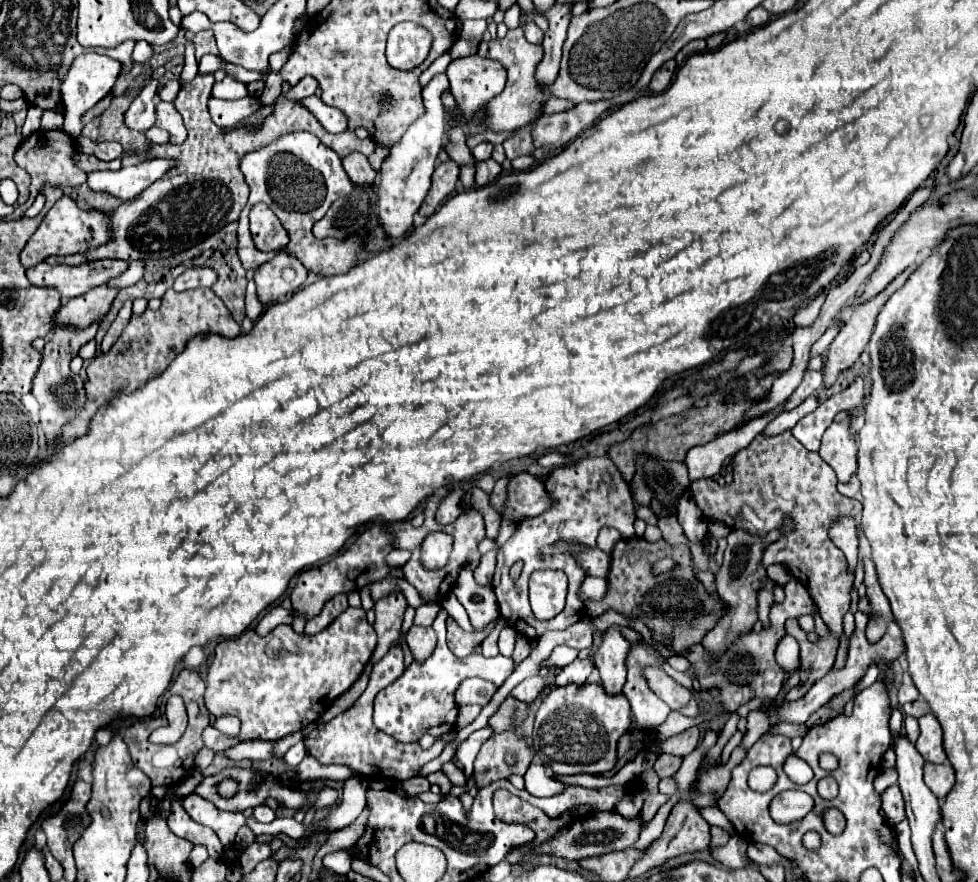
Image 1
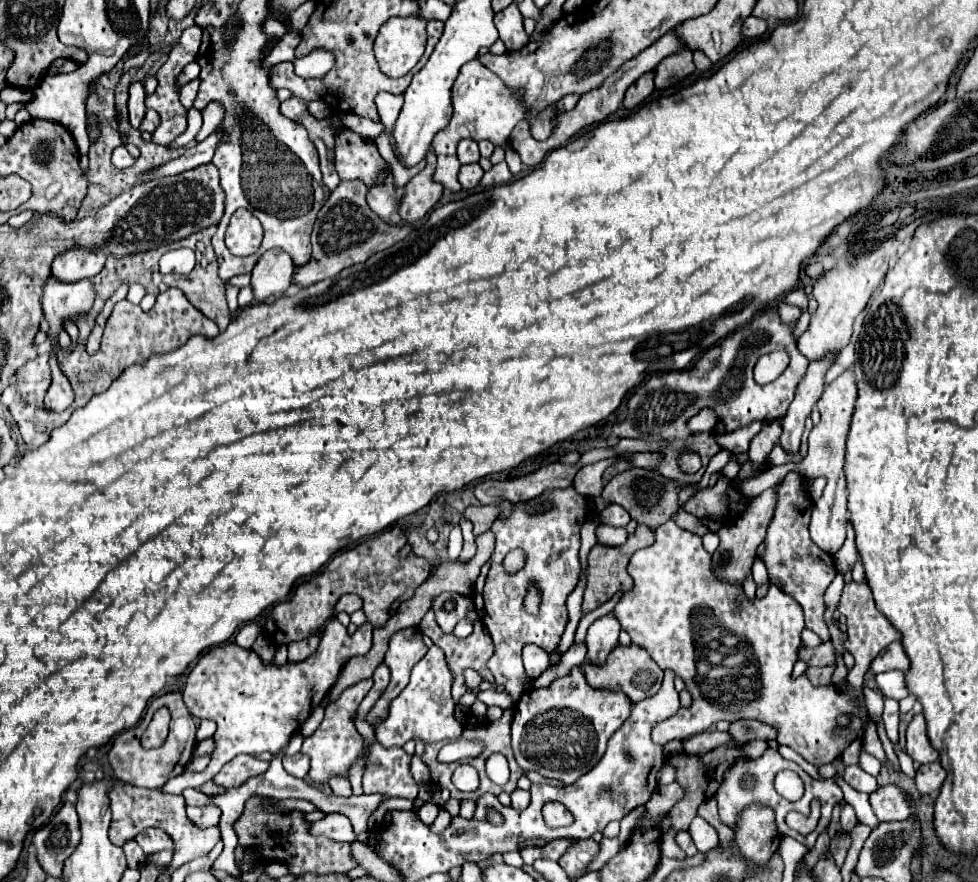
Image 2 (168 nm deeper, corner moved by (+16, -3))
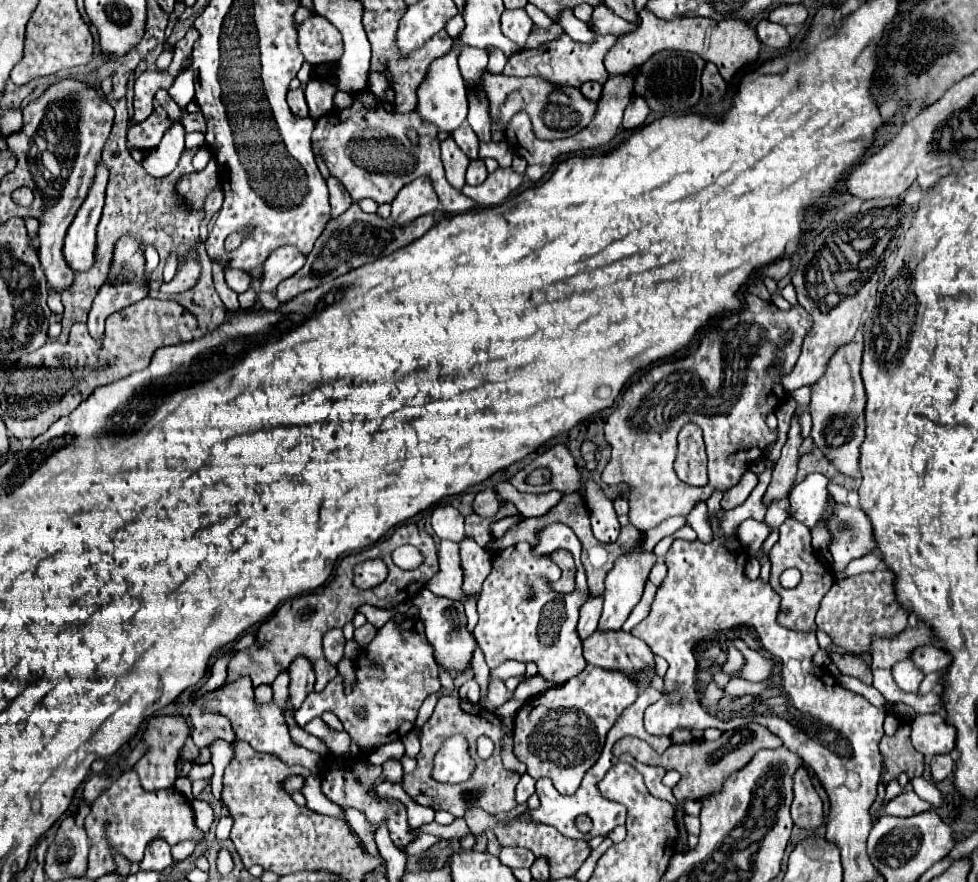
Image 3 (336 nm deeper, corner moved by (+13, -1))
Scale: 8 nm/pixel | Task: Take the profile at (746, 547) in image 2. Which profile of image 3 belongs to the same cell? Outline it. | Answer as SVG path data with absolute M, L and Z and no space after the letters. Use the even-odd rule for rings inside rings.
M797 417L789 429L789 437L787 443L781 451L781 459L777 461L775 469L773 469L773 479L771 485L765 493L765 501L767 505L775 499L783 499L789 495L793 481L795 481L795 473L797 473L797 461L799 461L799 445L803 443L803 437L799 433L799 423Z

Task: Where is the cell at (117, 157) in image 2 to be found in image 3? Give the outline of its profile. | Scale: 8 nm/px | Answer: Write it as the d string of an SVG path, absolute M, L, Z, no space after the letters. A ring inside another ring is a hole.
M175 123L167 131L165 139L161 141L161 145L157 149L153 149L149 153L149 157L145 157L143 169L151 177L167 177L177 167L179 157L181 157L183 149L185 149L183 139L185 139L185 129L183 129L183 125Z

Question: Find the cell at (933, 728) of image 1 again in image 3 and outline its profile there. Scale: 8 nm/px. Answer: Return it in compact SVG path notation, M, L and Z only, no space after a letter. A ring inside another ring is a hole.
M939 713L917 715L911 721L911 741L913 747L927 759L941 753L951 753L955 749L955 727L945 721Z

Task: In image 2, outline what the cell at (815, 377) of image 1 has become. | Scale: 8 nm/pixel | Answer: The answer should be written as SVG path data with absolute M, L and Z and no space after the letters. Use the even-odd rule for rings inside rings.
M766 311L734 331L732 337L728 335L726 339L710 347L694 365L686 367L684 371L666 371L652 375L646 383L636 387L634 395L628 399L626 419L616 423L612 427L612 433L616 433L618 437L666 437L668 447L662 449L666 459L656 471L670 479L676 479L678 483L698 483L706 471L710 457L721 450L714 443L714 433L732 431L748 425L750 421L774 421L786 415L788 405L796 395L796 387L808 367L808 359L800 355L796 341L792 339L792 327L794 323L784 325L776 311ZM776 349L786 351L790 363L778 379L768 385L758 385L752 377L754 363L760 355L772 353ZM702 407L712 407L718 413L717 426L710 432L690 431L686 427L686 421ZM682 447L692 447L692 453L698 453L702 459L702 467L700 471L696 471L696 479L692 481L684 477L684 471L680 471L680 457L684 455Z

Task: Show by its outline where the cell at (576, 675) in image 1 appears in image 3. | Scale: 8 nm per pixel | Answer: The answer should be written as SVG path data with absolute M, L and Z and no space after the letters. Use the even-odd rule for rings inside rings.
M591 597L591 599L585 601L585 605L581 607L581 617L579 617L579 625L577 625L577 631L579 631L581 639L589 637L597 629L602 608L603 597Z

